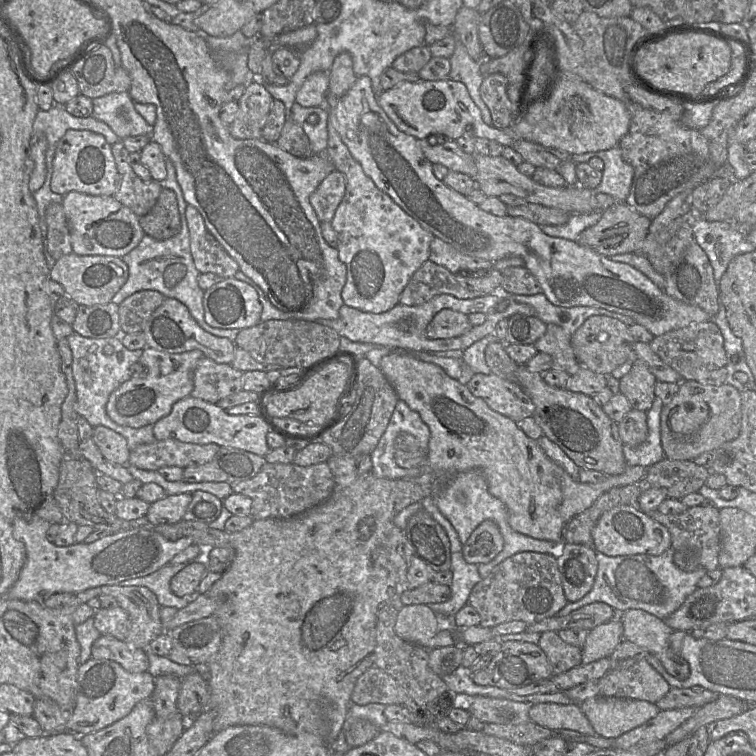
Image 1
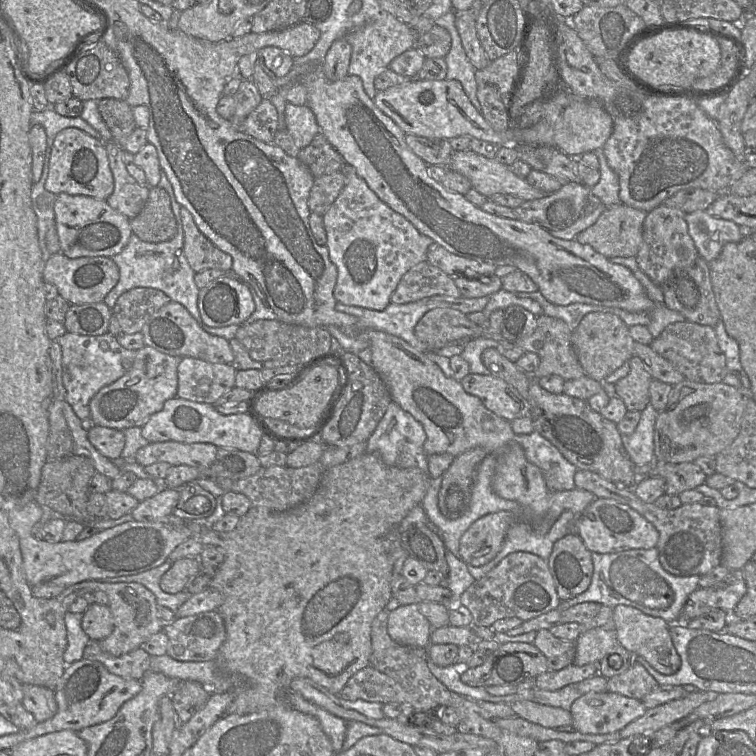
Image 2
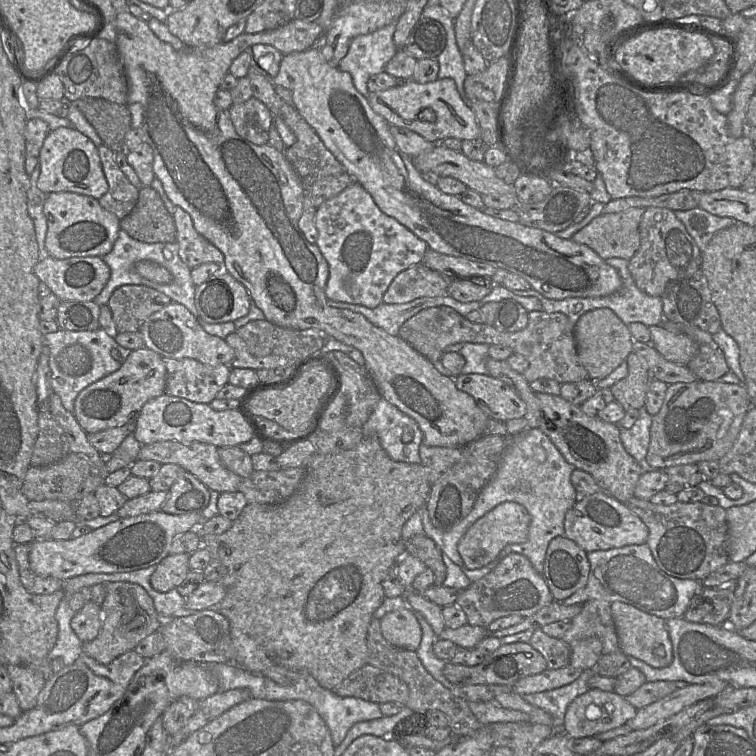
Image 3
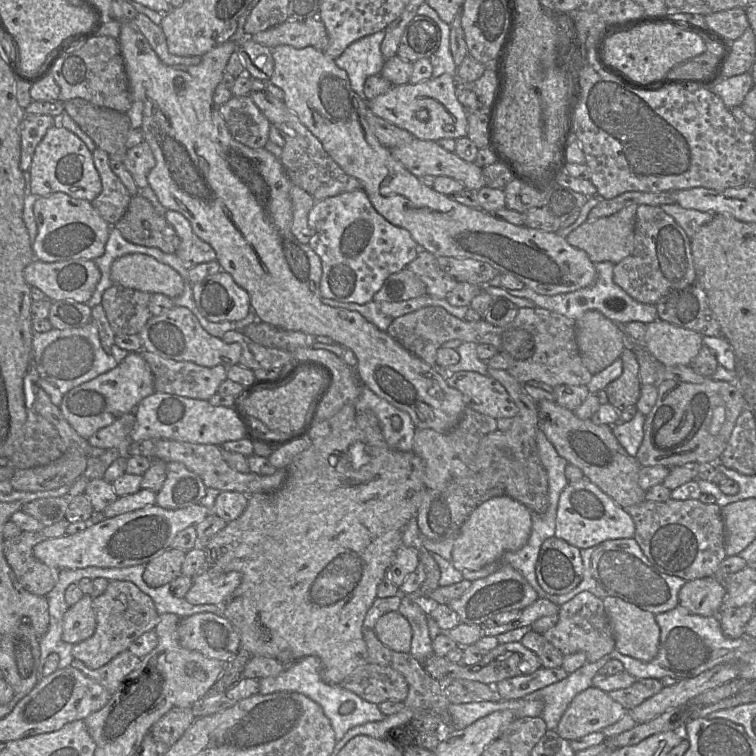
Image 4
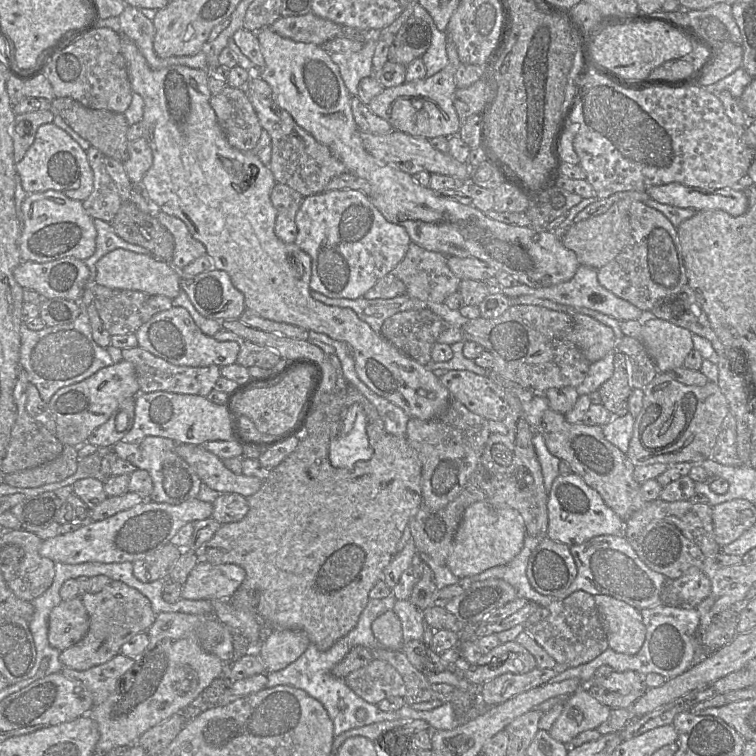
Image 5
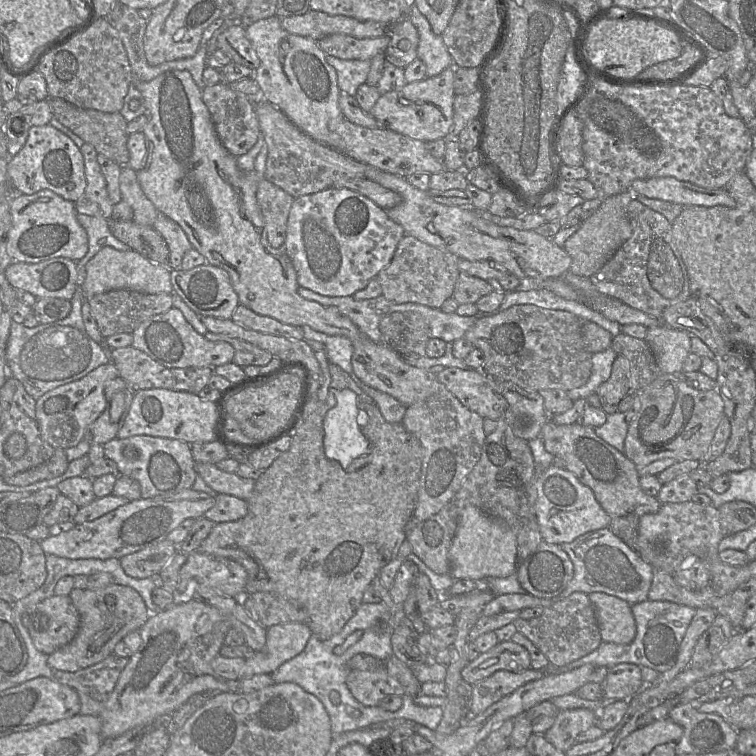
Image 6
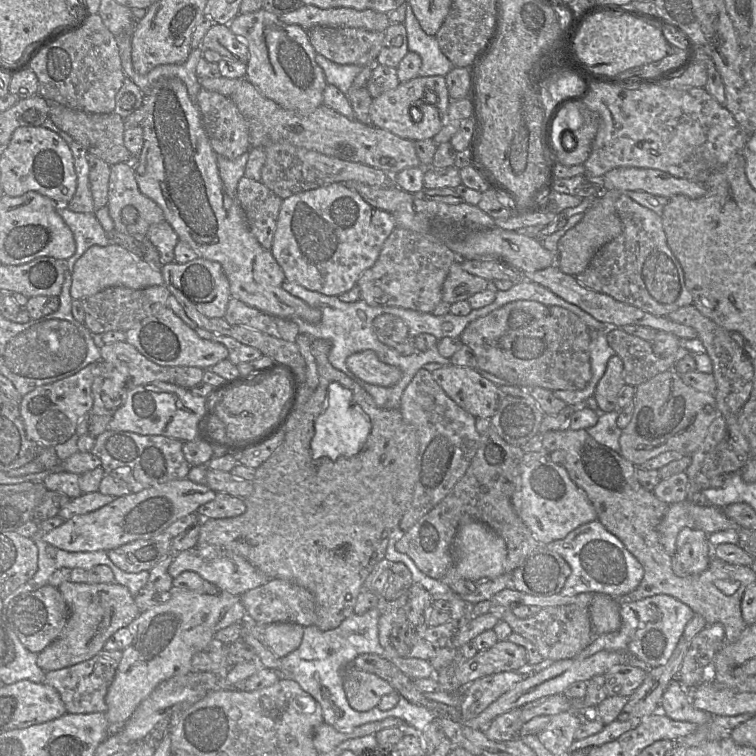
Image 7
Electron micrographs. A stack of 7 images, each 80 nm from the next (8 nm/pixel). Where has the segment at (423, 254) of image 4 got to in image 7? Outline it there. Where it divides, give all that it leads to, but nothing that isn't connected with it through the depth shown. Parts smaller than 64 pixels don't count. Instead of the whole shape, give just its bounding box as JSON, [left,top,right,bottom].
[357,226,457,313]

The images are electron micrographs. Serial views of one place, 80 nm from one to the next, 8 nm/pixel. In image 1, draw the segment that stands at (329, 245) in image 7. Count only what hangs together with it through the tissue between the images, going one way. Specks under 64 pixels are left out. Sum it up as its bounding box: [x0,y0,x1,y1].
[327,121,435,313]

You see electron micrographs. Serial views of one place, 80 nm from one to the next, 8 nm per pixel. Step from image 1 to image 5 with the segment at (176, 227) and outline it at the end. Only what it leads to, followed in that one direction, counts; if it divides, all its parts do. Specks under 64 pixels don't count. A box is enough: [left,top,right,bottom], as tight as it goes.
[108,201,174,262]

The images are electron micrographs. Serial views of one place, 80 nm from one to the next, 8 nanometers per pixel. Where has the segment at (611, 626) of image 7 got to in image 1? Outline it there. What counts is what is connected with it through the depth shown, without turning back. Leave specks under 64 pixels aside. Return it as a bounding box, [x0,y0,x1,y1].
[618,609,690,680]

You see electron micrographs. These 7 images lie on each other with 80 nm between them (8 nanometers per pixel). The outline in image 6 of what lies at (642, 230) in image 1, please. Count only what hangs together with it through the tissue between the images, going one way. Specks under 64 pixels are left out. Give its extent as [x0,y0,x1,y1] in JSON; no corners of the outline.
[563,190,635,277]

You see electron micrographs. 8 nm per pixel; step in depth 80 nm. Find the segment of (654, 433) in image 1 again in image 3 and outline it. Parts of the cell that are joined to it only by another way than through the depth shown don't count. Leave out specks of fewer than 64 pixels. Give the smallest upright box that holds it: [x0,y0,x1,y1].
[620,407,653,464]

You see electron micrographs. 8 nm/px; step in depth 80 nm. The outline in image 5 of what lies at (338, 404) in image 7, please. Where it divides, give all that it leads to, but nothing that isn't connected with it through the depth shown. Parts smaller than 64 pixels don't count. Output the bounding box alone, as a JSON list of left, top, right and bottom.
[329,409,373,468]

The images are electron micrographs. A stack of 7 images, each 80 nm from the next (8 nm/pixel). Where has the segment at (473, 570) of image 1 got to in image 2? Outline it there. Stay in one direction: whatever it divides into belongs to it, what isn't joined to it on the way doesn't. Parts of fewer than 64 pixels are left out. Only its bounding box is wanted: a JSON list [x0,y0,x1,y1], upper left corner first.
[438,551,476,611]

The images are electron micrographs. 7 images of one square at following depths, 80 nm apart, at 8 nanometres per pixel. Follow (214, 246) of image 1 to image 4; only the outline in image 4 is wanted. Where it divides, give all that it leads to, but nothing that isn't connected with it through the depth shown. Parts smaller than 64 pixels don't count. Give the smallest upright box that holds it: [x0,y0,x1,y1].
[163,210,216,270]

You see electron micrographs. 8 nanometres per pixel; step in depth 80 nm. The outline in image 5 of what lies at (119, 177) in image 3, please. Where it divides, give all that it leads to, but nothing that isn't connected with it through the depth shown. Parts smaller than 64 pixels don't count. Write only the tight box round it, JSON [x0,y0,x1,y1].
[82,146,123,222]

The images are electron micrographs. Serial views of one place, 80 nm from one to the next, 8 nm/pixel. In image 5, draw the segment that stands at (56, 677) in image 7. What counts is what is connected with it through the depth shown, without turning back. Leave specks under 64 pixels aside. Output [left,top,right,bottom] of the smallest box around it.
[61,654,135,706]

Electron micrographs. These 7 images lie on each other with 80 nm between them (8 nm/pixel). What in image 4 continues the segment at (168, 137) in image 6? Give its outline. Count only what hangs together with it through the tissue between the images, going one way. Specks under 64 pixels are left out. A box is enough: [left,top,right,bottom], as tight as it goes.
[118,20,467,432]

